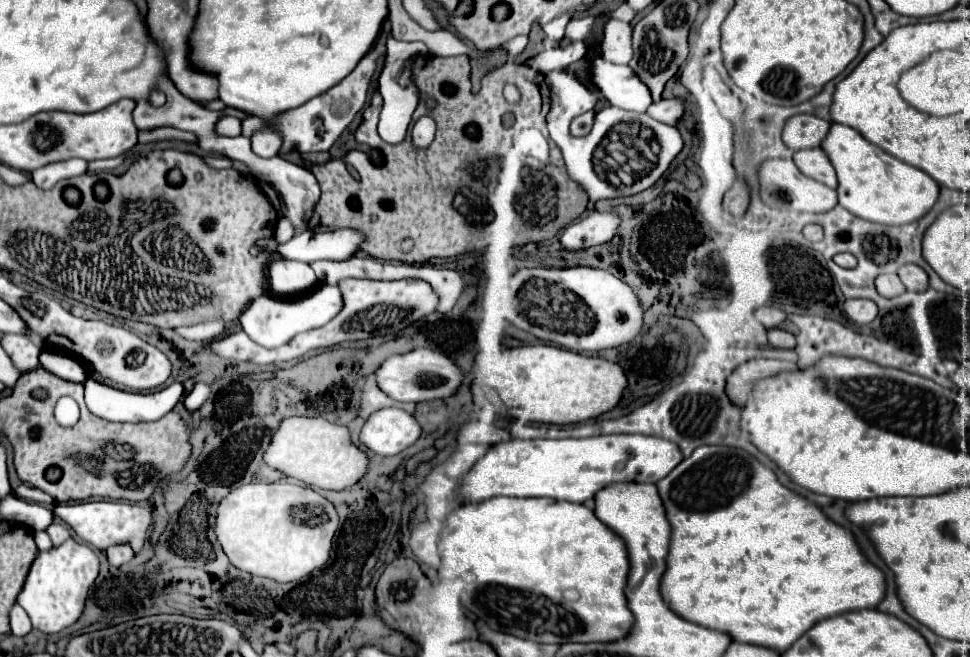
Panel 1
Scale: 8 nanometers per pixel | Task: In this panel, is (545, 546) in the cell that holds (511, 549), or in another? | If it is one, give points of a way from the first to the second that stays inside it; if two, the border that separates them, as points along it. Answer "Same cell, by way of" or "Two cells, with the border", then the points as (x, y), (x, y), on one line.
Same cell, by way of (527, 543)

